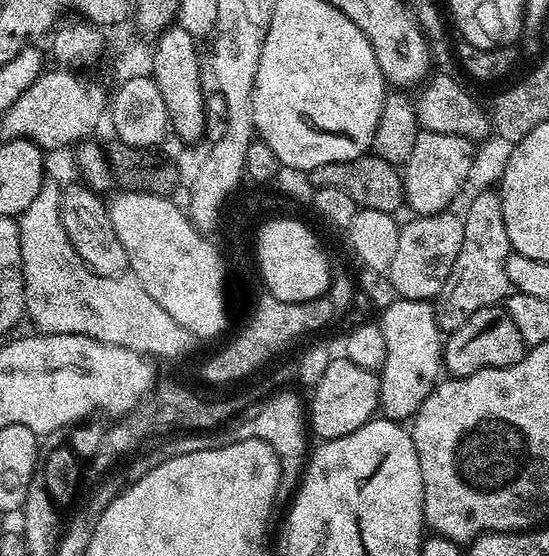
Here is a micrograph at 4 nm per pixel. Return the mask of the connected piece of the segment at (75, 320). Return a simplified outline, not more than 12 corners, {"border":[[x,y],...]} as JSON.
{"border":[[45,179],[18,218],[27,319],[149,358],[198,344],[135,276],[100,276]]}

